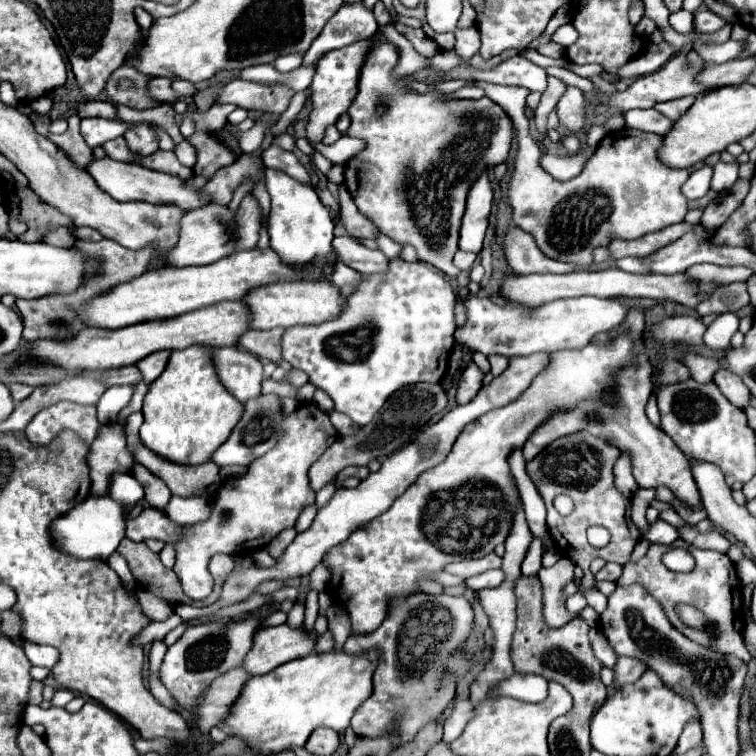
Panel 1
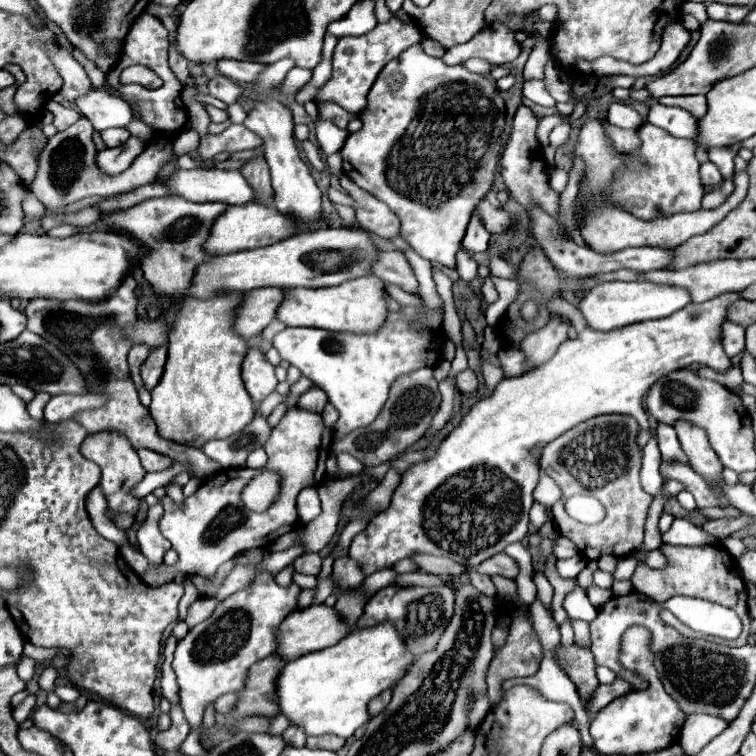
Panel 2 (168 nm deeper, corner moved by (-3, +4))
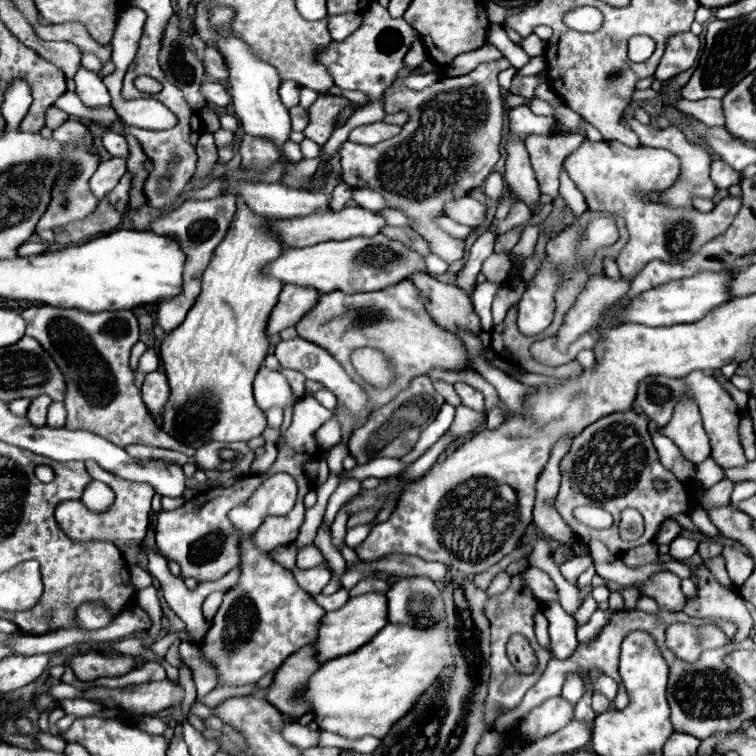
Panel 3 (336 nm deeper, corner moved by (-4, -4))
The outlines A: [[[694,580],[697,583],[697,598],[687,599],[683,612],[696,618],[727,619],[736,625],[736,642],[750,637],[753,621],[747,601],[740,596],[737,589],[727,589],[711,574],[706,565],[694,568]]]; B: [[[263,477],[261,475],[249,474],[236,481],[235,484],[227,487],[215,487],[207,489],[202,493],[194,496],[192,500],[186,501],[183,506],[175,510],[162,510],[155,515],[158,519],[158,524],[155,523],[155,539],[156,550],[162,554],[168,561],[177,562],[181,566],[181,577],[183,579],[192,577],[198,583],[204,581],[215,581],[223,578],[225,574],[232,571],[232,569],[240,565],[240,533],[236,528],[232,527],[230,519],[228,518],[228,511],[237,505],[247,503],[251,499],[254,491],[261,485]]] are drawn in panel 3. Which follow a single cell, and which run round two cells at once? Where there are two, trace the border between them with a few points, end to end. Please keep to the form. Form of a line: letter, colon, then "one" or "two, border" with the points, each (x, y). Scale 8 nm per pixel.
A: one
B: one

